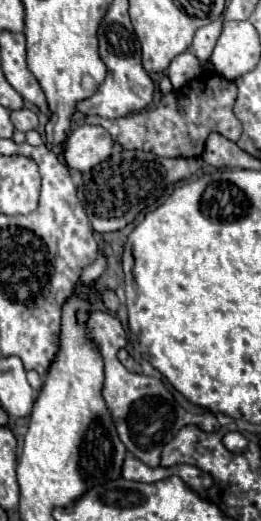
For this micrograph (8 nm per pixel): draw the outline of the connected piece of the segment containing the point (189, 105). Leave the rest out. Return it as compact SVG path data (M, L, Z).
M215 71L201 73L179 93L163 95L161 103L155 109L133 113L121 119L105 119L99 115L87 115L85 123L101 125L111 133L123 149L143 149L153 151L155 155L165 157L197 157L203 153L205 139L211 131L225 135L231 141L237 141L241 135L241 121L233 115L233 101L237 97L237 87L233 81L223 79Z

